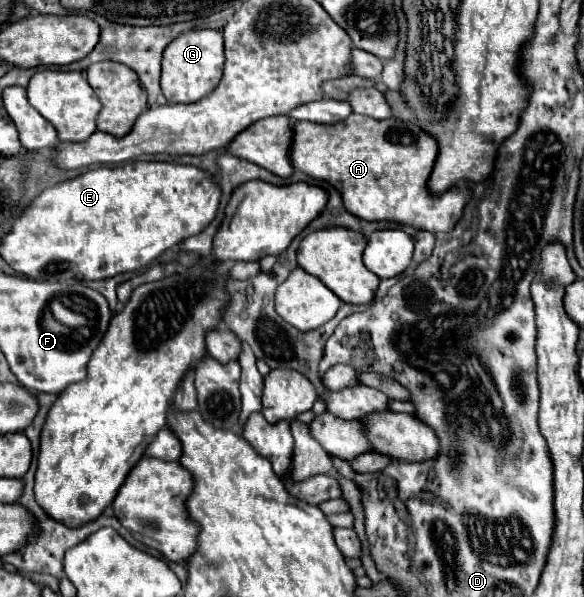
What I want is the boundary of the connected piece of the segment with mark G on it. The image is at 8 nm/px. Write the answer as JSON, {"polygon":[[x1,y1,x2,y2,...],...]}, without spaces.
{"polygon":[[190,30,172,40,162,56,162,94,170,104,196,102,214,92,222,78,224,50,218,30]]}

